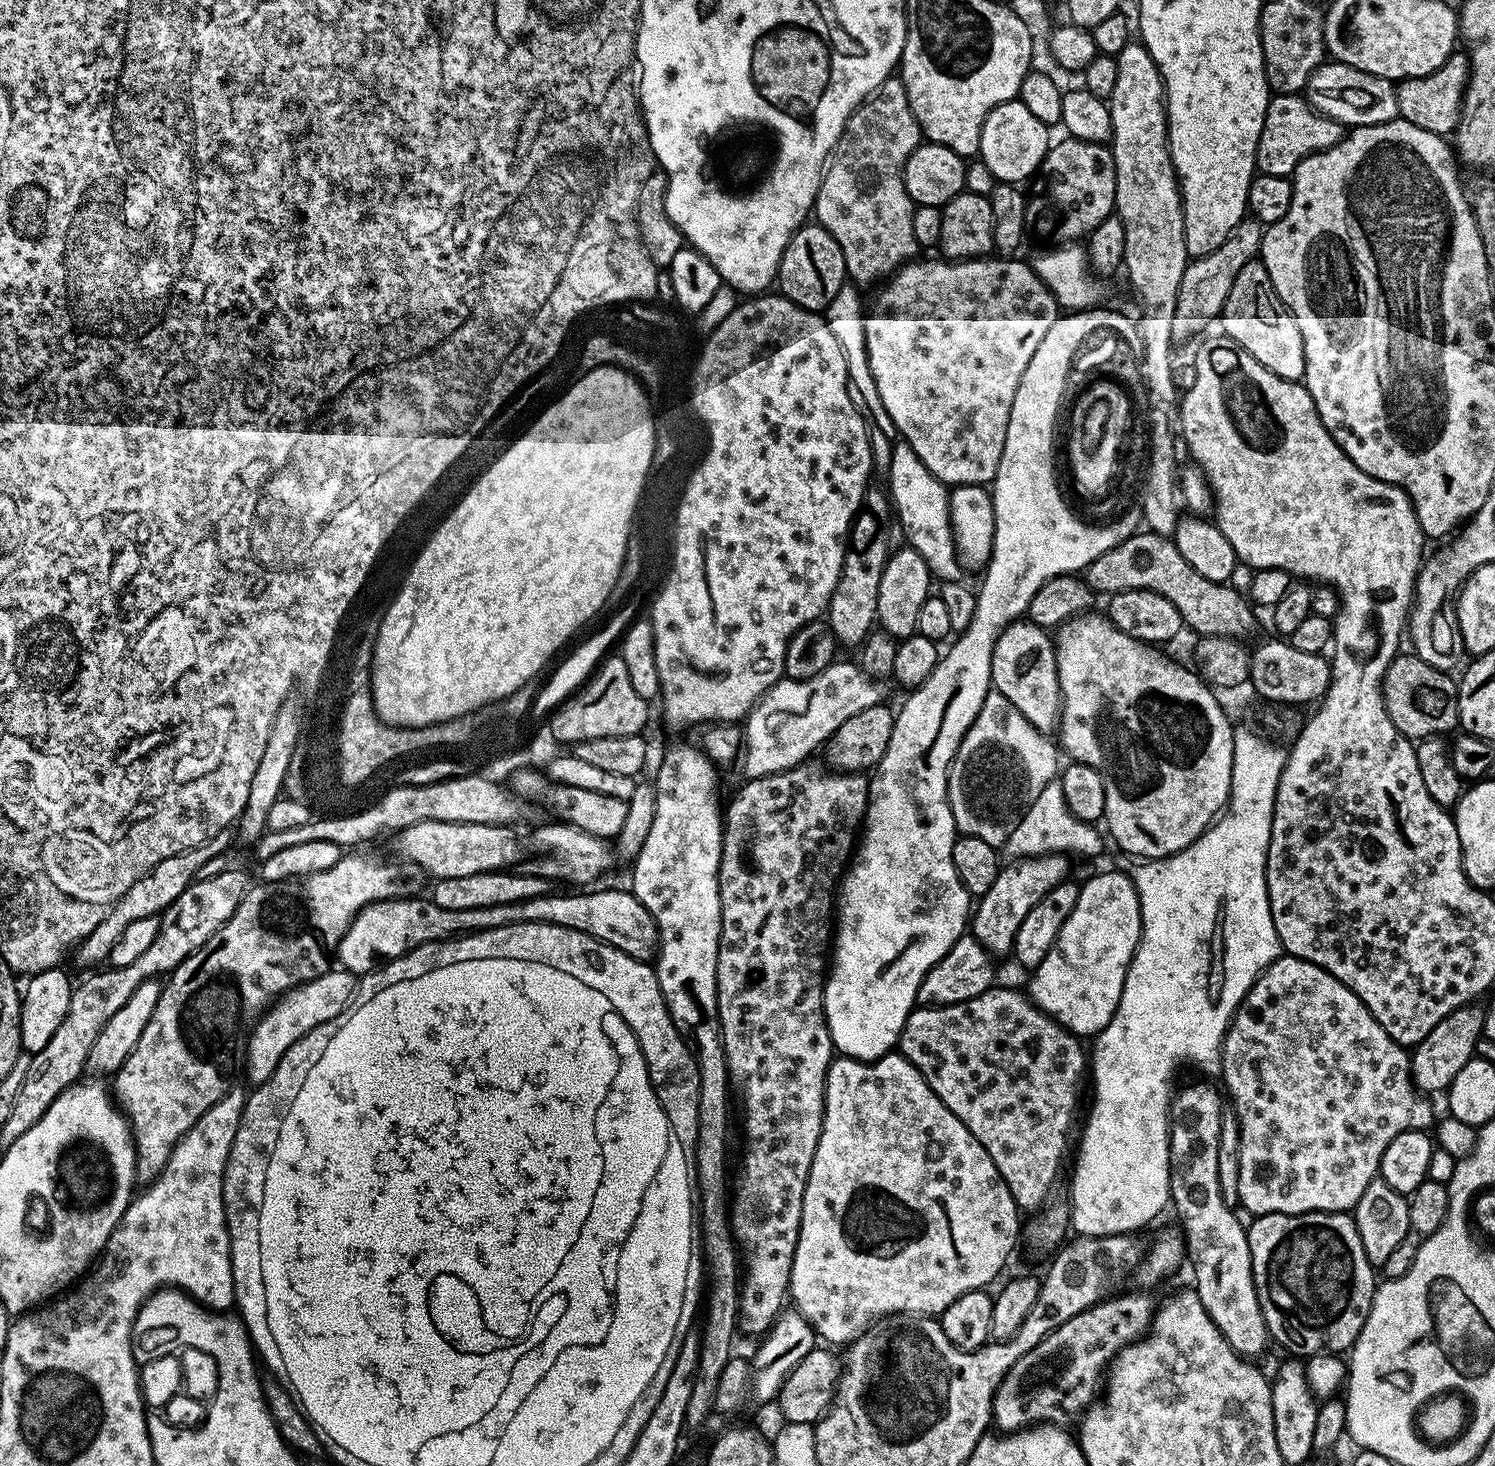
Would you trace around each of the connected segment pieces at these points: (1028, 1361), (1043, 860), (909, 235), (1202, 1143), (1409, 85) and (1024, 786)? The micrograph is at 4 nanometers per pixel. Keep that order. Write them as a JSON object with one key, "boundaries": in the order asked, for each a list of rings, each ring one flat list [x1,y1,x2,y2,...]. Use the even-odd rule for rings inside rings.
{"boundaries":[[[1135,1290,1125,1296,1113,1295,1105,1298,1100,1303,1087,1308,1082,1314,1070,1318,1058,1330,1054,1330,1034,1350,1022,1354,1014,1366,1002,1378,1002,1382,996,1391,996,1397,992,1400,992,1418,1001,1433,1019,1432,1021,1428,1033,1427,1037,1423,1051,1422,1061,1426,1075,1423,1084,1413,1097,1403,1102,1392,1102,1381,1116,1355,1127,1344,1133,1344,1148,1334,1152,1327,1152,1318,1156,1315,1157,1301,1152,1301,1147,1291]],[[1050,853,1047,856,1028,856,1005,863,1000,869,998,878,994,878,994,886,990,886,990,890,986,890,986,894,979,897,977,904,980,905,977,908,975,905,974,915,970,920,971,935,980,941,982,947,993,954,1011,953,1012,943,1018,934,1018,926,1022,926,1022,918,1026,918,1026,914,1030,914,1030,910,1034,910,1034,906,1038,906,1038,902,1042,902,1042,898,1046,894,1050,894,1050,890,1054,890,1054,886,1063,884,1069,879,1068,862,1070,860,1067,855]],[[893,74,853,110,828,158,824,174,820,177,814,220,832,235,834,242,838,242,846,262,846,273,857,285,872,284,880,279,883,281,917,259,918,245,914,238,912,217,914,205,904,185,904,167,920,143,922,133,910,110,906,86,899,75]],[[1215,1083,1188,1084,1172,1097,1172,1105,1168,1107,1168,1149,1170,1150,1170,1197,1171,1207,1176,1207,1180,1215,1179,1227,1186,1245,1186,1260,1192,1263,1192,1276,1196,1279,1194,1291,1202,1298,1202,1306,1206,1306,1206,1314,1222,1330,1226,1342,1236,1353,1245,1358,1257,1358,1270,1344,1268,1327,1262,1318,1262,1306,1258,1302,1258,1294,1252,1277,1252,1259,1248,1245,1248,1233,1238,1222,1236,1212,1222,1198,1220,1185,1220,1163,1218,1162,1218,1134,1221,1133,1222,1114,1226,1104,1220,1101,1216,1093]],[[1456,50,1438,70,1418,78,1399,81,1396,84,1399,119,1414,122,1414,126,1422,126,1422,130,1430,130,1439,136,1447,137,1455,133,1456,125,1460,123,1460,108,1464,105,1464,90,1468,86,1469,71,1469,53]],[[989,691,986,702,982,702,982,710,978,718,970,726,970,730,962,738,956,756,952,759,952,769,948,772,948,801,954,814,957,833,965,836,977,836,982,842,990,842,1003,846,1010,838,1011,831,1018,826,1024,812,1034,802,1042,788,1051,780,1057,779,1056,752,1058,748,1052,744,1047,735,1039,732,1002,693],[976,764,976,773,971,776,964,772]]]}

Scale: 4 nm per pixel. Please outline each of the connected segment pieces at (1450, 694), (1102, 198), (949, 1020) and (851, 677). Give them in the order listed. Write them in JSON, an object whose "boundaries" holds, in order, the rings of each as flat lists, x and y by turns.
{"boundaries":[[[1397,654,1390,662,1390,666,1384,675,1384,705,1388,711,1390,722,1402,735,1407,736,1413,742,1419,742,1426,736,1444,736,1453,727,1459,725,1458,694,1460,689,1455,679,1451,680,1449,673,1442,668,1435,668,1415,654]],[[1063,139,1049,147,1035,177,1036,192,1044,196,1044,201,1040,204,1041,216,1037,220,1035,217,1034,228,1036,224,1042,235,1056,239,1053,241,1076,242,1113,215,1116,207,1114,158,1107,143]],[[993,986,987,992,978,994,978,998,970,998,966,1002,947,1004,937,1008,917,1006,906,1018,904,1028,900,1031,898,1051,920,1071,922,1078,926,1078,930,1090,934,1090,934,1094,938,1094,940,1101,960,1119,962,1126,966,1126,966,1130,970,1130,970,1134,974,1134,974,1138,978,1138,978,1142,982,1142,986,1154,990,1154,994,1166,998,1166,998,1174,1002,1174,1016,1207,1025,1213,1032,1214,1045,1207,1046,1201,1049,1199,1047,1196,1051,1194,1052,1187,1055,1186,1056,1179,1060,1176,1064,1155,1068,1152,1068,1139,1071,1138,1072,1127,1076,1124,1076,1107,1080,1104,1080,1083,1086,1080,1086,1048,1080,1045,1083,1044,1081,1037,1075,1036,1057,1020,1050,1018,1037,1004,1033,1004,1023,991,1020,992,1015,992,1012,988]],[[833,661,813,678,794,680,783,677,748,712,744,720,744,776,756,779,787,772,805,763,819,745,825,745,838,727,859,711,883,703,885,688,865,675,857,663]]]}

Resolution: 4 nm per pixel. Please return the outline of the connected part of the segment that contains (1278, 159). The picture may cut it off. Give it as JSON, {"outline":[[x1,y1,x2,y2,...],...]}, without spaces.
{"outline":[[1273,95,1268,101,1268,109,1262,122,1262,134,1258,138,1257,169,1266,174,1291,177,1298,162,1302,162,1310,154,1334,146,1344,135,1345,125,1316,111,1303,95]]}

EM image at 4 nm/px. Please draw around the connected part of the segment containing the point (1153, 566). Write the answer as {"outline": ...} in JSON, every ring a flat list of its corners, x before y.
{"outline":[[1137,530,1130,538,1118,542,1118,546,1106,550,1106,554,1098,554,1098,558,1094,558,1094,562,1090,562,1088,567,1083,569,1082,578,1097,594,1103,592,1105,594,1113,592,1162,594,1162,598,1166,598,1166,602,1170,602,1170,606,1178,610,1178,614,1184,620,1184,628,1188,630,1193,628,1197,637,1228,636,1231,640,1240,640,1248,638,1244,636,1250,635,1256,628,1256,616,1252,613,1253,605,1245,593,1239,592,1231,583,1219,584,1210,582,1210,578,1202,578,1202,574,1198,574,1198,570,1194,570,1194,566,1190,566,1190,562,1182,558,1175,539,1159,536,1157,532]]}

